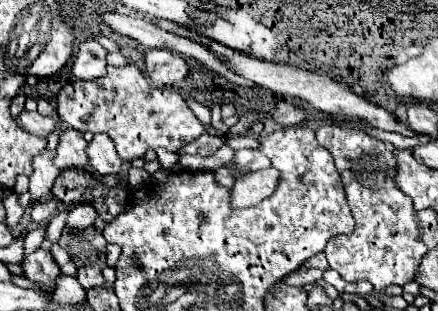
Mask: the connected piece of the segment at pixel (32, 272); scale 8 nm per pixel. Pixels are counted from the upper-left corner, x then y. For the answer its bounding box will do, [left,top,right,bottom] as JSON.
[22,248,62,286]

